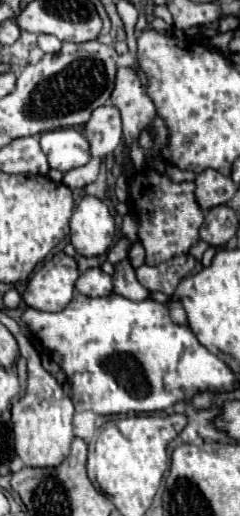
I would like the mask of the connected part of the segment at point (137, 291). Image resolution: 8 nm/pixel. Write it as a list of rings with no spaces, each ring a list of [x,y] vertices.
[[[127,258],[123,262],[119,262],[115,268],[115,294],[123,296],[127,300],[133,300],[133,302],[141,302],[151,296],[149,290],[137,282],[135,270],[127,262]]]

